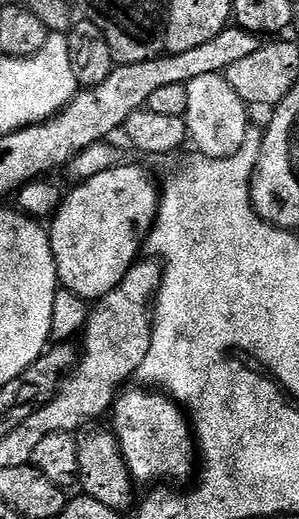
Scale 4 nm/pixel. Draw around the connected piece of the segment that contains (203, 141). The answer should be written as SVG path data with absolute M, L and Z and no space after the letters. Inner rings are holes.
M220 73L202 74L187 84L189 105L185 120L191 143L196 144L205 159L232 157L241 149L250 127L248 106L230 86L227 77ZM248 111L248 112L247 112Z

